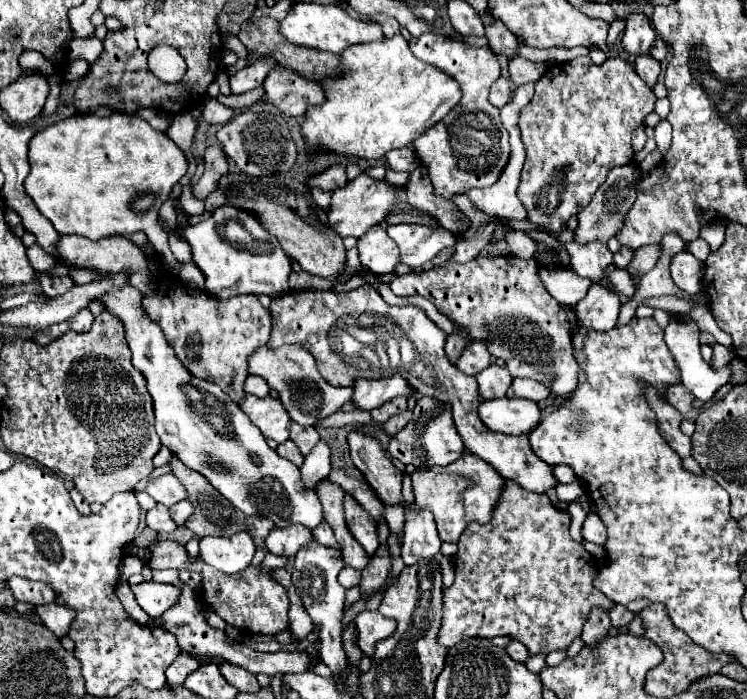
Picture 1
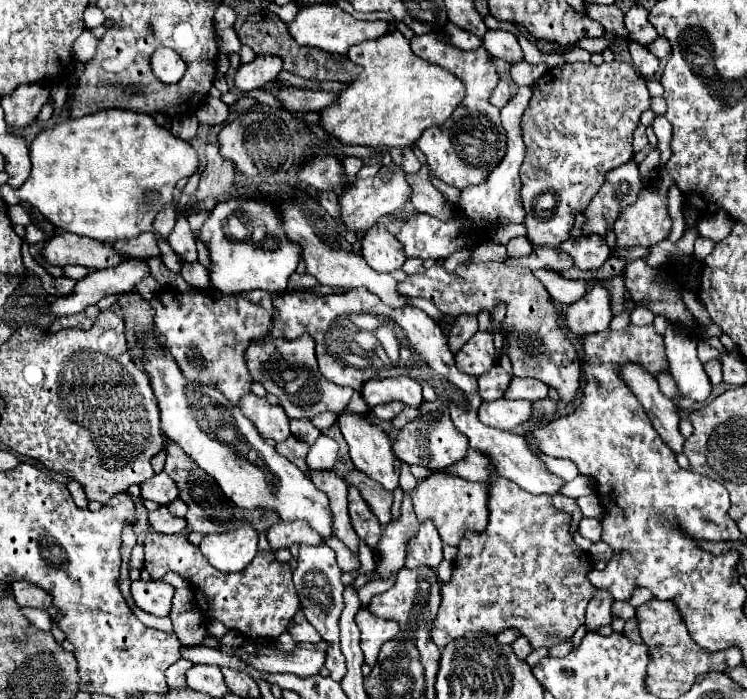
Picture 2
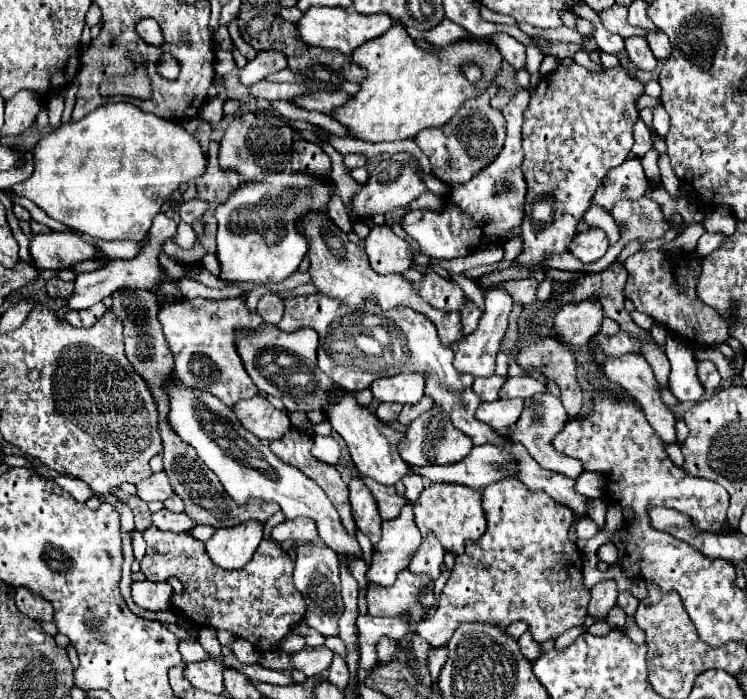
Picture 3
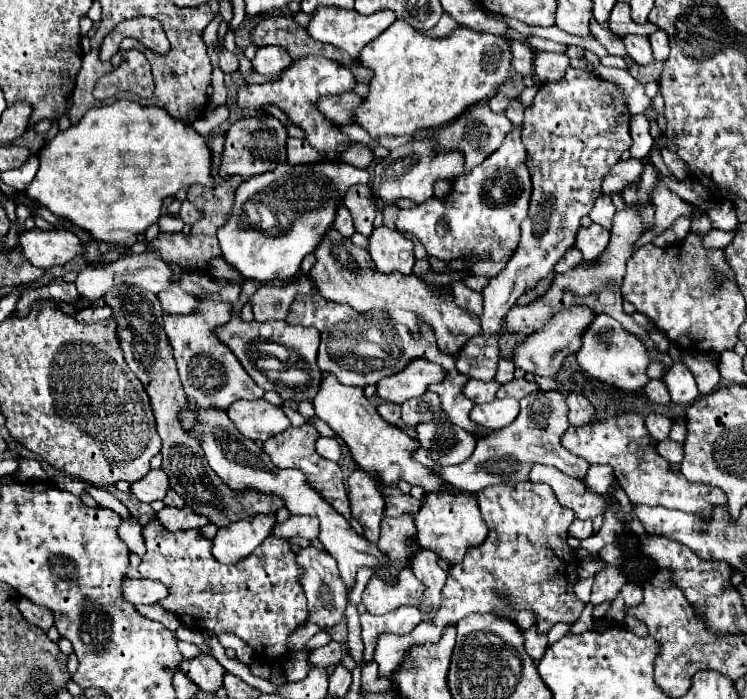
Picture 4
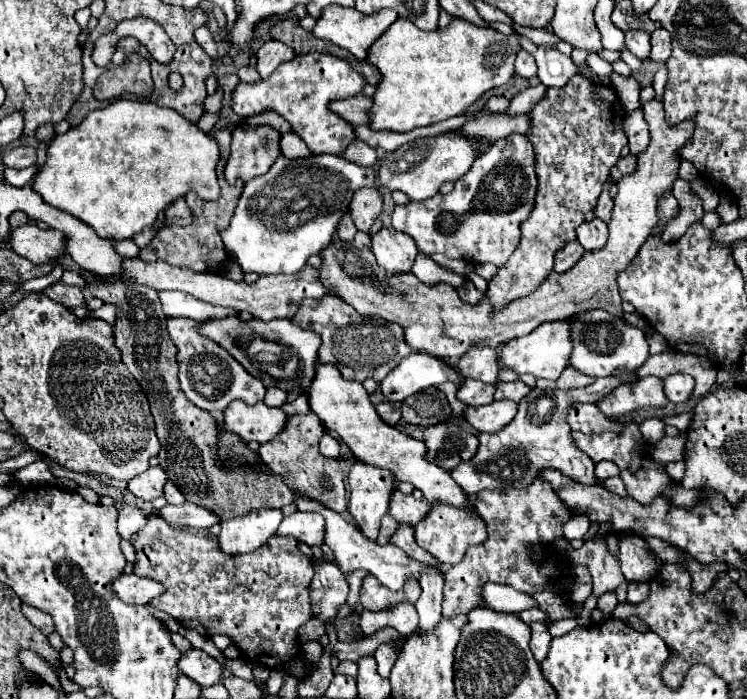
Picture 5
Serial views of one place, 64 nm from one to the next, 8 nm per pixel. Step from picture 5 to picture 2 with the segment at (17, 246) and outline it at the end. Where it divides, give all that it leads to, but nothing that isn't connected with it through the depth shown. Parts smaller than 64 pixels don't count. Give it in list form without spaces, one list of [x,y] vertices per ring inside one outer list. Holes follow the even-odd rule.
[[[68,232],[50,238],[50,242],[46,242],[42,248],[42,256],[48,264],[54,266],[80,264],[88,266],[90,270],[104,270],[124,262],[124,256],[114,250],[114,244]]]

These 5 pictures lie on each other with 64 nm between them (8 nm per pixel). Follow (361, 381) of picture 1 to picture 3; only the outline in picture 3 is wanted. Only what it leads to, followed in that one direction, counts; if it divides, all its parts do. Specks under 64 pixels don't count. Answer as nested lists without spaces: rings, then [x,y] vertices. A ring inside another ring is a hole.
[[[404,372],[390,378],[378,378],[370,384],[370,392],[378,402],[416,404],[424,396],[424,376]]]

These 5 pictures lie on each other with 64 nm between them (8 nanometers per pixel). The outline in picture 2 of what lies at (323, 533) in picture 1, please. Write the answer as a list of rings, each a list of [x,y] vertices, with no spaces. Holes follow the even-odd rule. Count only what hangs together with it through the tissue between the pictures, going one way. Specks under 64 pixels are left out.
[[[330,536],[330,540],[324,540],[328,546],[332,546],[332,550],[336,552],[336,556],[338,556],[338,564],[340,564],[340,568],[342,568],[342,572],[346,572],[346,570],[358,570],[358,566],[360,566],[360,560],[338,540],[338,538],[334,538],[334,536]]]

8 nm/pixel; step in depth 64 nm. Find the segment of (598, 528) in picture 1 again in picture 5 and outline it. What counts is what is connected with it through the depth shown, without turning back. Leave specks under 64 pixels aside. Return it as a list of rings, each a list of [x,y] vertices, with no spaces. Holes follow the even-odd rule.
[[[572,516],[568,520],[568,524],[564,524],[564,538],[566,540],[574,540],[574,538],[584,540],[588,528],[590,528],[590,520],[586,516]]]

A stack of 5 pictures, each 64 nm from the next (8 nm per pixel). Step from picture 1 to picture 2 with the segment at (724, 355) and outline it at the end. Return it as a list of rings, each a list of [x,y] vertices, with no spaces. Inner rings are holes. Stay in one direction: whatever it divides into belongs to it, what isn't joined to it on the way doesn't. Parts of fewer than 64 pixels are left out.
[[[720,358],[710,360],[708,364],[704,364],[704,368],[706,368],[706,374],[710,376],[710,382],[714,386],[718,386],[722,382],[722,362],[720,362]]]

